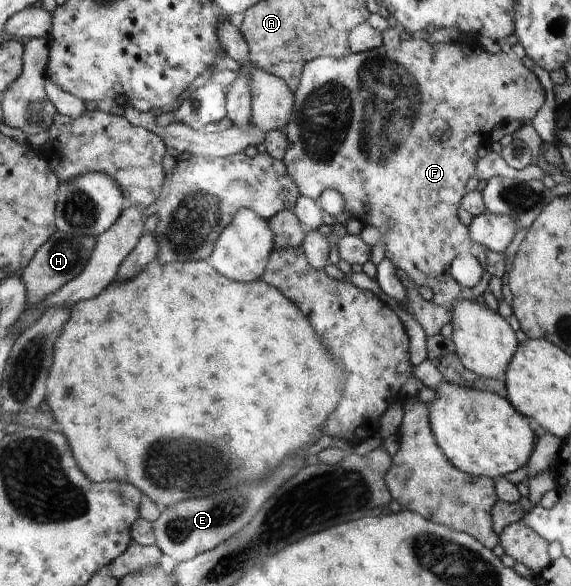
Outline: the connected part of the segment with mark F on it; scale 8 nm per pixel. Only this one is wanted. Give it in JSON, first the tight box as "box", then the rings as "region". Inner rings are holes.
{"box":[284,27,545,336],"region":[[[389,27],[387,30],[382,32],[383,34],[383,41],[384,44],[380,47],[377,47],[376,49],[371,49],[362,53],[351,53],[348,57],[341,57],[341,58],[335,58],[335,57],[317,57],[313,59],[313,62],[309,61],[309,66],[305,67],[305,78],[300,78],[301,83],[301,90],[296,90],[294,92],[294,112],[290,116],[289,122],[287,123],[287,126],[284,128],[285,136],[288,140],[288,147],[284,154],[284,165],[288,169],[288,173],[292,175],[292,179],[297,182],[297,186],[300,187],[300,191],[302,195],[311,197],[313,199],[318,199],[320,197],[321,192],[325,190],[326,188],[332,188],[337,190],[337,192],[340,192],[343,195],[343,198],[345,199],[345,208],[348,213],[351,213],[354,218],[359,219],[361,222],[363,222],[365,225],[370,224],[375,226],[375,228],[378,228],[380,232],[380,242],[383,243],[383,246],[385,247],[385,259],[391,260],[393,264],[396,266],[396,268],[401,268],[401,270],[404,270],[406,272],[406,275],[410,278],[410,281],[412,282],[411,286],[407,287],[408,290],[408,300],[405,302],[406,306],[403,308],[407,308],[407,312],[409,315],[413,315],[415,317],[415,320],[419,322],[419,324],[423,327],[423,330],[425,331],[426,336],[436,335],[440,333],[441,328],[445,326],[445,324],[450,323],[452,321],[452,318],[454,316],[454,308],[457,305],[457,302],[460,302],[460,300],[467,299],[470,301],[475,301],[477,297],[482,296],[485,291],[488,290],[489,286],[489,280],[491,280],[492,274],[488,273],[488,270],[486,268],[487,259],[486,254],[488,251],[488,248],[485,248],[485,246],[478,245],[477,242],[475,242],[470,237],[470,230],[468,229],[467,225],[463,225],[462,223],[459,224],[459,218],[457,218],[457,210],[459,210],[459,202],[461,202],[461,199],[463,198],[463,195],[466,193],[465,191],[465,185],[467,184],[467,180],[473,176],[476,164],[478,161],[478,150],[479,147],[483,146],[488,141],[489,134],[491,133],[492,129],[495,128],[496,125],[502,124],[503,122],[507,120],[519,120],[523,123],[530,123],[535,116],[537,116],[537,111],[541,106],[543,106],[544,100],[545,100],[545,90],[543,89],[543,86],[541,83],[539,83],[539,79],[535,76],[535,73],[525,67],[522,63],[522,59],[518,58],[514,54],[510,53],[497,53],[497,54],[489,54],[489,52],[486,52],[483,47],[475,46],[475,48],[471,48],[471,46],[467,46],[467,44],[463,43],[459,40],[457,44],[454,43],[431,43],[428,39],[421,40],[421,37],[411,35],[411,34],[403,34],[399,28],[391,28]],[[463,252],[470,252],[477,258],[477,260],[480,262],[480,265],[484,268],[484,273],[482,274],[482,279],[479,281],[479,284],[477,286],[474,286],[473,288],[467,288],[464,286],[461,286],[450,273],[450,266],[453,260],[459,256],[459,254],[463,254]],[[422,286],[429,286],[431,290],[433,291],[433,298],[431,300],[425,300],[425,298],[421,297],[421,287]]]}

